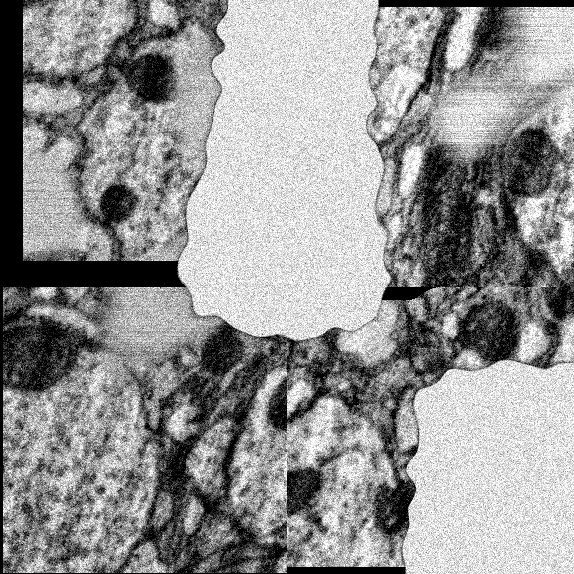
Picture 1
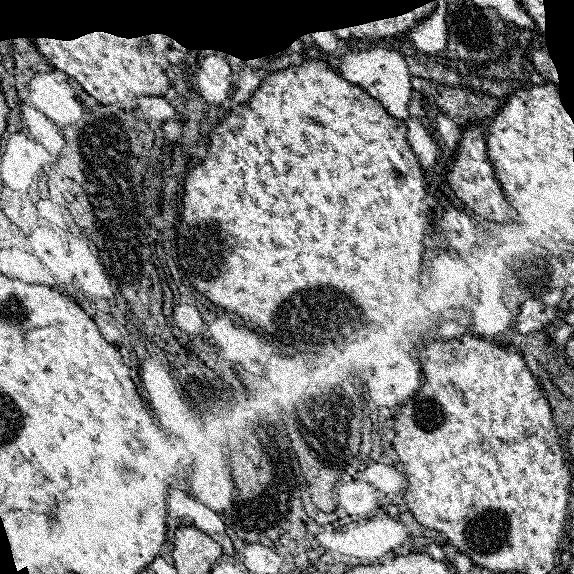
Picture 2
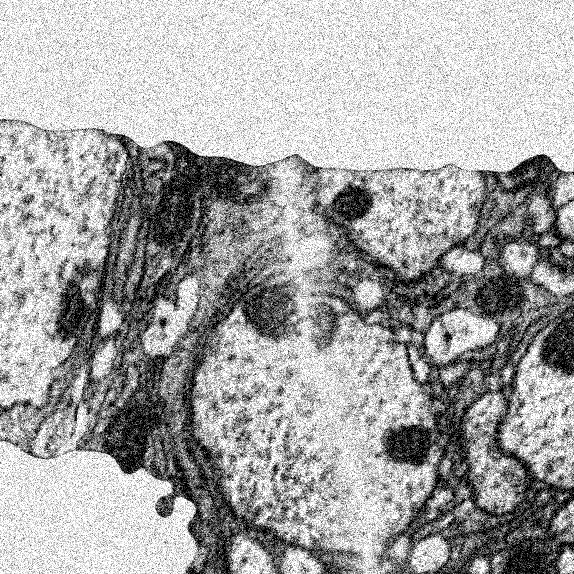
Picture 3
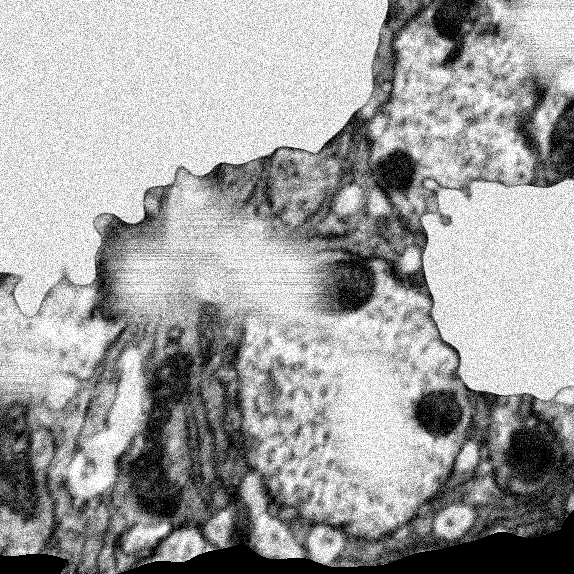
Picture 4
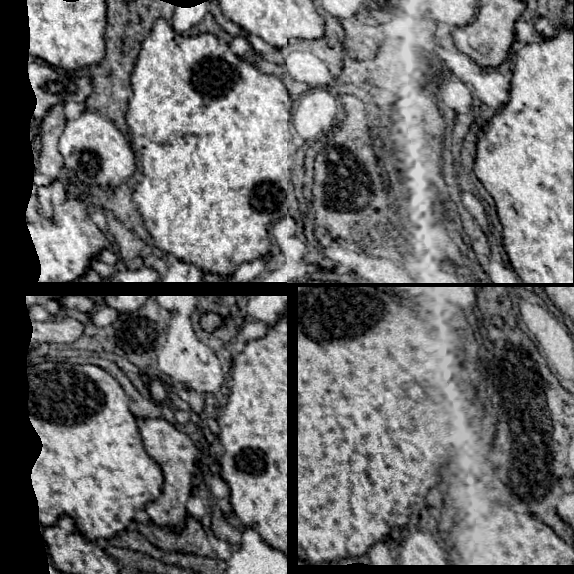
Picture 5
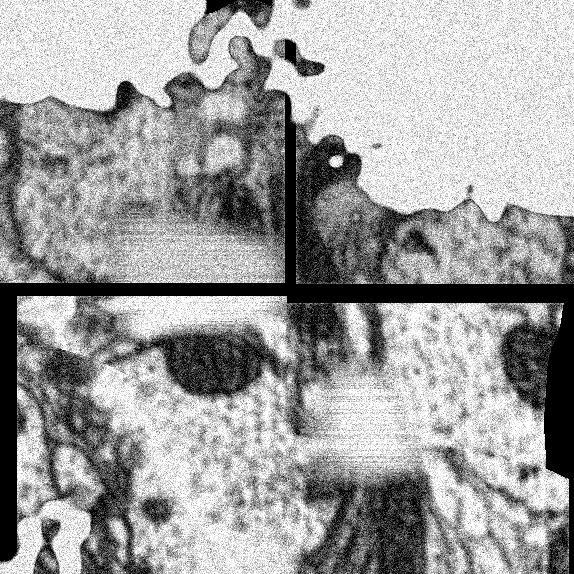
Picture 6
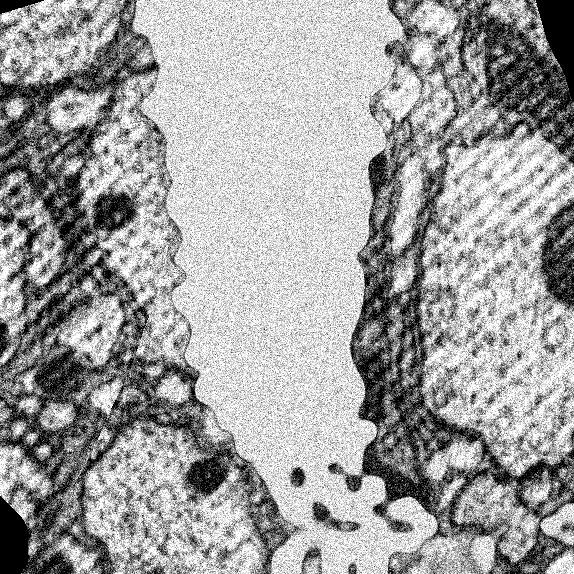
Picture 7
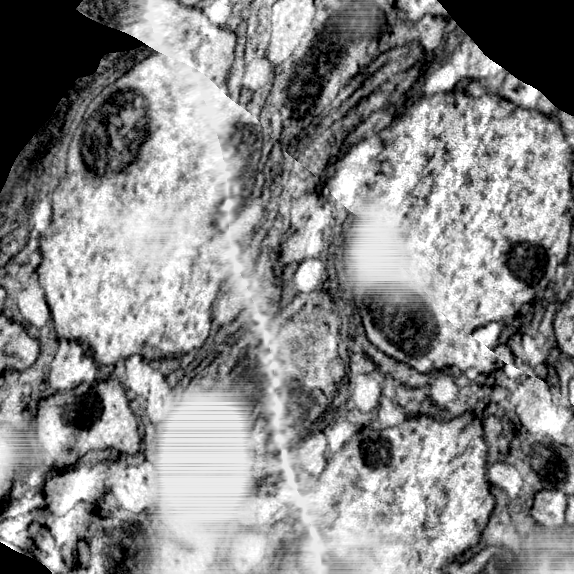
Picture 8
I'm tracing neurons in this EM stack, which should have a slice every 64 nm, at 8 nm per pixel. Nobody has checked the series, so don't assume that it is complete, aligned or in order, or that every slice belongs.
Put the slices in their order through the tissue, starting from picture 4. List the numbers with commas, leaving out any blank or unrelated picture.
4, 8, 3, 7, 5, 6, 2, 1

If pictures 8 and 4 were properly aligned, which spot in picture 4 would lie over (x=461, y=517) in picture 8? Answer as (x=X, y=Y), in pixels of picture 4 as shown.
(x=505, y=169)

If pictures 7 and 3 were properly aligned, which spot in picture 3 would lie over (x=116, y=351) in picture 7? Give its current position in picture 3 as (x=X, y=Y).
(x=437, y=305)

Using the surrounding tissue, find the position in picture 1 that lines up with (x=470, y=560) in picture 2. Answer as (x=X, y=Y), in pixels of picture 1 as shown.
(x=132, y=56)

